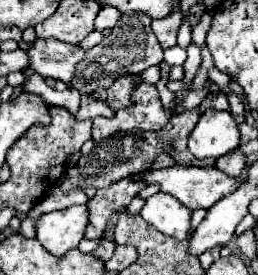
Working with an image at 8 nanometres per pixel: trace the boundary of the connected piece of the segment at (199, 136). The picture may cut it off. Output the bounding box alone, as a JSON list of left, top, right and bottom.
[189,109,239,159]

